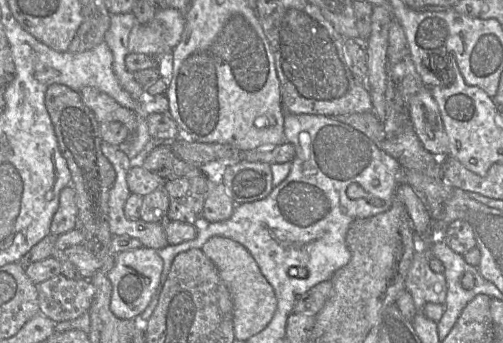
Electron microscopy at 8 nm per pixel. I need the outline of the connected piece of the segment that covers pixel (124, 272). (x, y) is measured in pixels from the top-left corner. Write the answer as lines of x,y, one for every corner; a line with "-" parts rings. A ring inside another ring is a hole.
141,247
117,254
114,266
107,274
112,285
110,304
112,313
120,319
132,320
138,318
159,289
162,270
163,260
155,249

